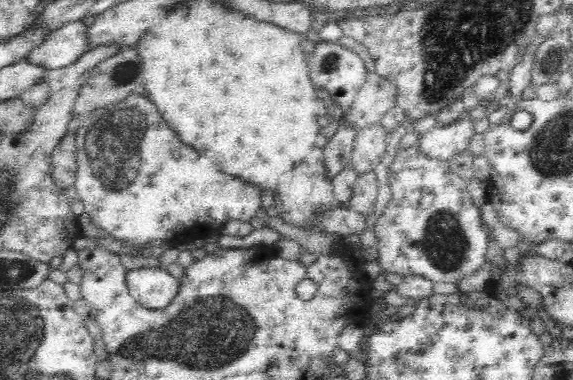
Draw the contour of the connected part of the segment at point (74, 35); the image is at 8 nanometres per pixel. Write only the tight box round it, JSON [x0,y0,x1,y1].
[26,20,88,70]

